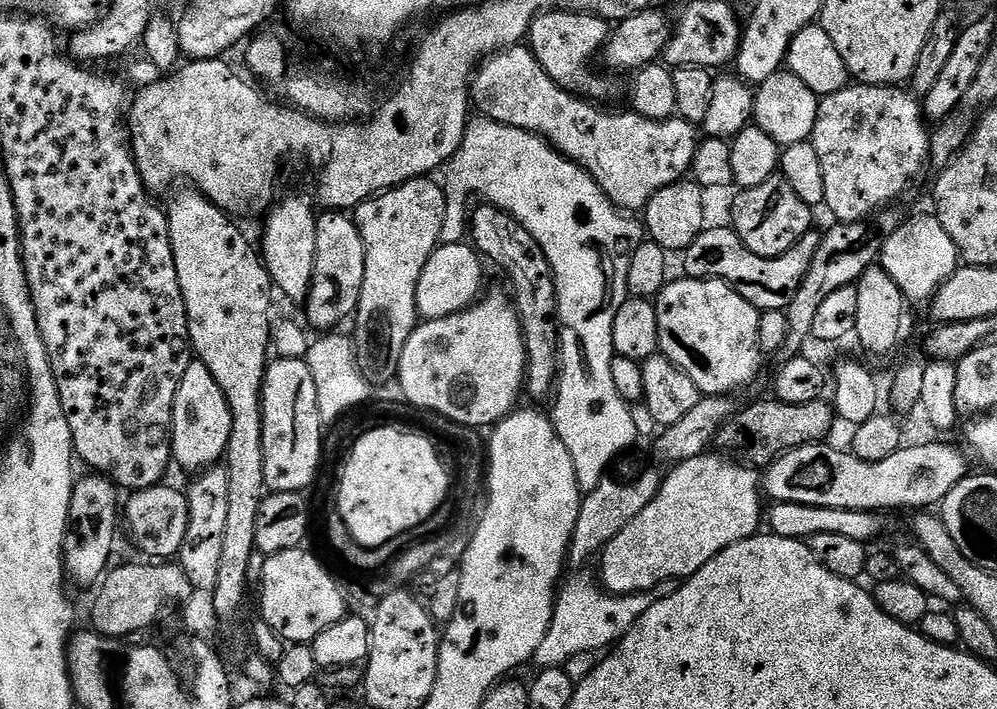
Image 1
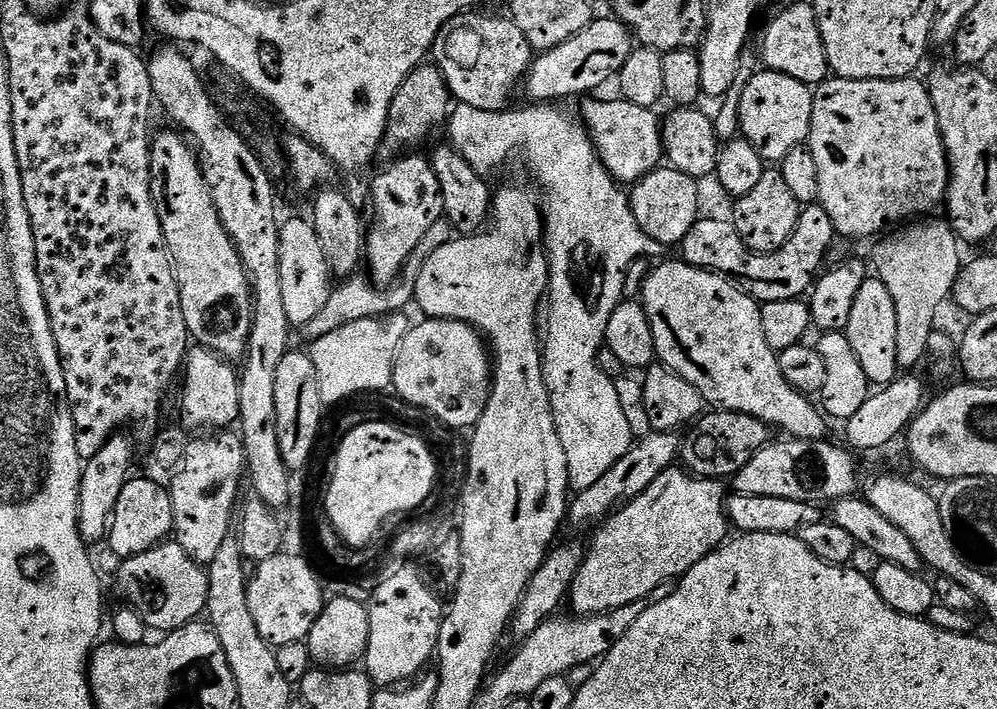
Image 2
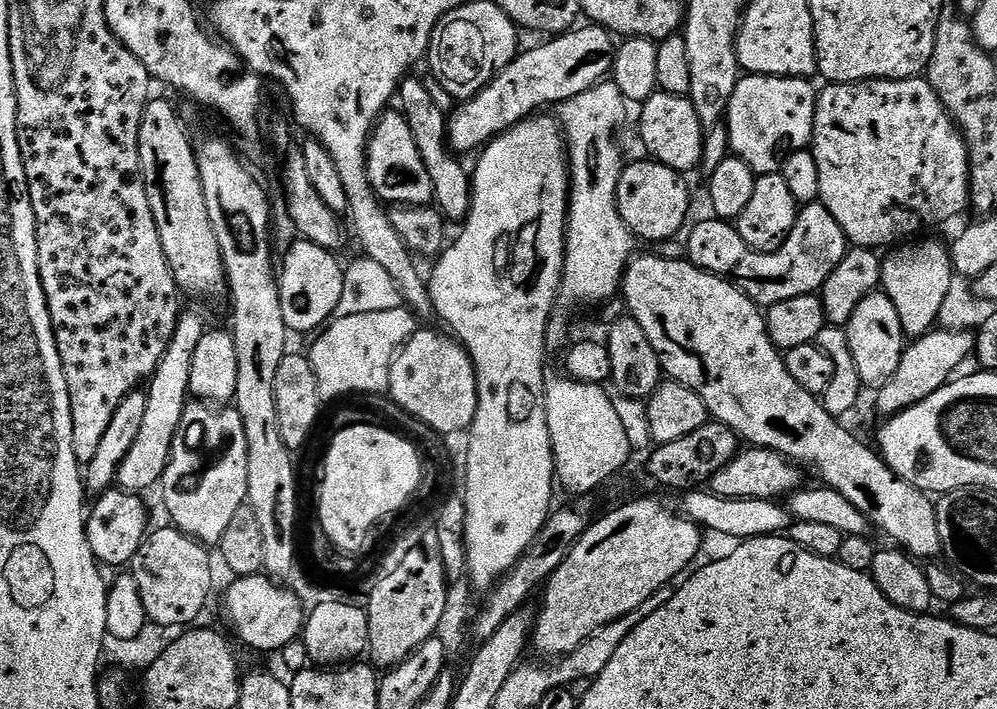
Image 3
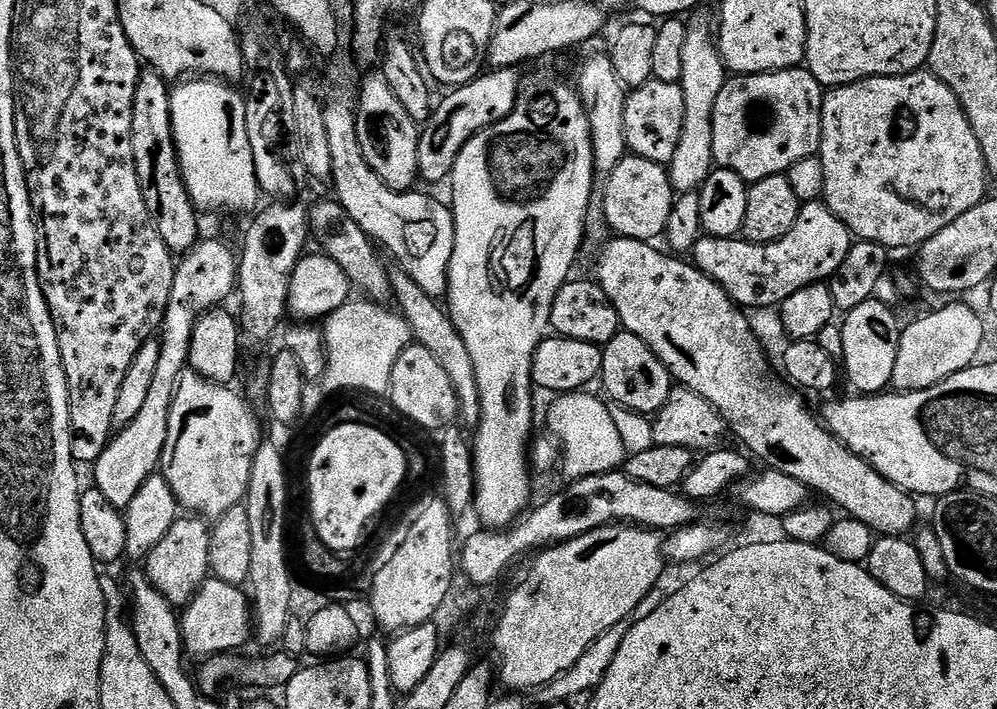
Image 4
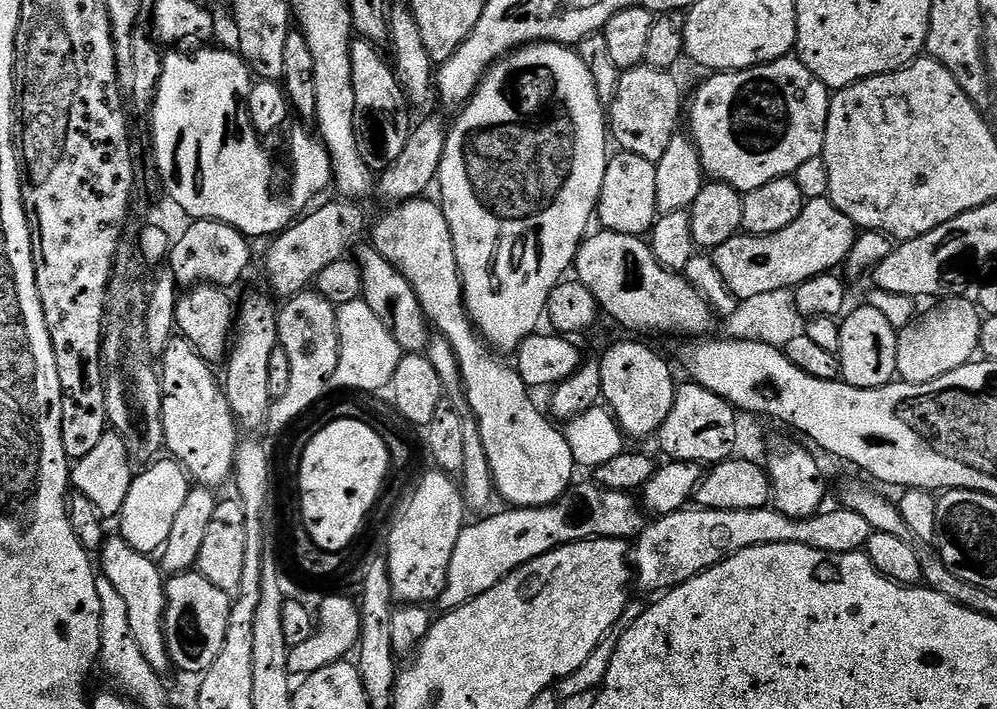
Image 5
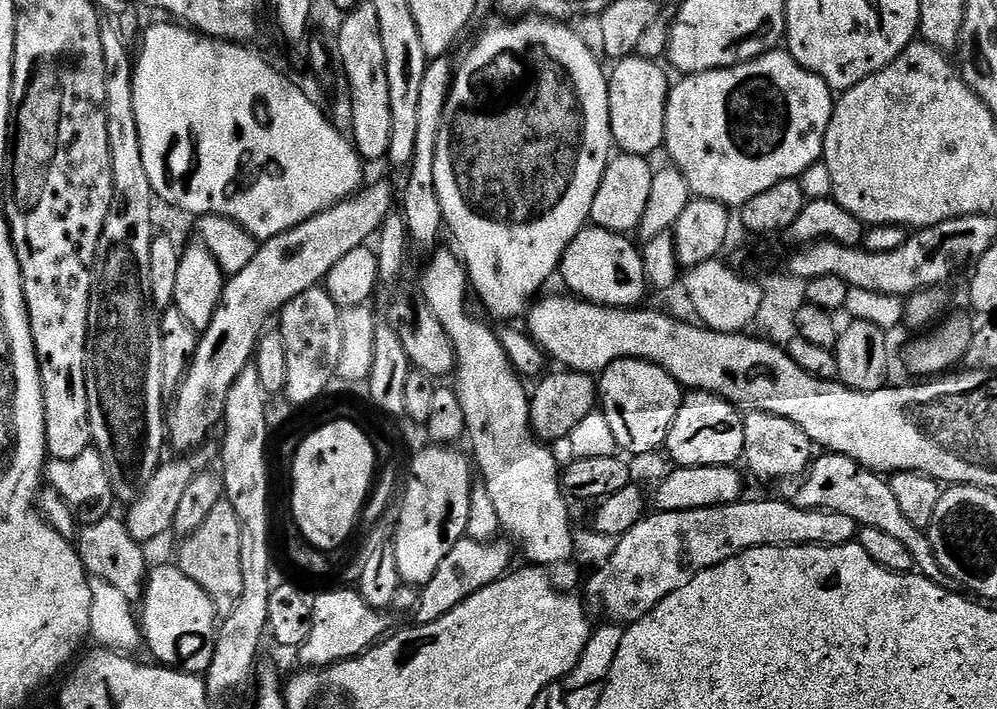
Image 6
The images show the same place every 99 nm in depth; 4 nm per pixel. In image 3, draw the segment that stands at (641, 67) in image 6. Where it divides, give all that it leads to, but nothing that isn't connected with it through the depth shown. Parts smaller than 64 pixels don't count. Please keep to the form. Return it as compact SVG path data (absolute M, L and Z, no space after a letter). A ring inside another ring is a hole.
M657 91L639 105L640 140L651 159L673 168L675 172L689 174L700 164L704 156L704 132L706 125L698 118L688 96L675 96L669 92Z

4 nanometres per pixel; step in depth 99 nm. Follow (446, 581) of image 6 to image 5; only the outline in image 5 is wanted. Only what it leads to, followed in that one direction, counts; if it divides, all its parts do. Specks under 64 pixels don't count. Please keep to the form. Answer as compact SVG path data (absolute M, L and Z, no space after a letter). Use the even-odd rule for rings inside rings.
M592 482L573 483L563 502L549 504L546 508L509 507L504 511L508 512L493 511L477 519L480 520L477 524L465 523L458 534L454 554L450 554L446 586L438 601L441 613L466 606L466 602L486 594L486 590L502 582L502 578L510 573L517 572L526 562L553 552L563 544L601 538L632 542L644 533L646 527L646 512L638 506L635 495L602 488Z

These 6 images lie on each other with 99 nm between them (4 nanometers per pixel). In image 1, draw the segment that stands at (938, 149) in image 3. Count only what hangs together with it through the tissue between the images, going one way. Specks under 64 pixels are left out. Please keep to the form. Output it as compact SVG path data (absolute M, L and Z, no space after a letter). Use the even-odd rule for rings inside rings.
M859 82L849 83L847 88L838 90L836 94L830 94L820 100L818 106L818 118L814 122L814 130L810 143L814 150L818 150L818 159L822 162L822 182L826 182L826 194L824 195L824 204L826 208L836 215L837 221L849 224L855 220L867 220L873 214L887 209L891 200L896 200L912 184L912 179L923 170L924 164L930 160L930 128L924 119L924 110L921 101L917 99L911 91L905 90L900 86L889 86L886 84L861 84Z

